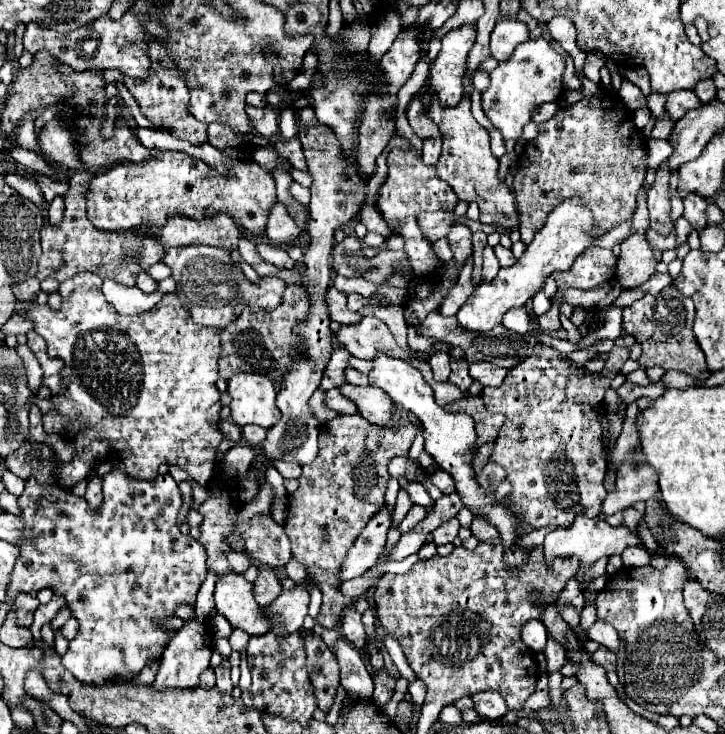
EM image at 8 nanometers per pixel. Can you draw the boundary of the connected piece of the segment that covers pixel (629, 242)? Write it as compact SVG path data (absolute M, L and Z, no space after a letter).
M632 234L620 244L618 282L624 288L634 288L646 282L654 274L654 270L656 270L656 258L642 234Z

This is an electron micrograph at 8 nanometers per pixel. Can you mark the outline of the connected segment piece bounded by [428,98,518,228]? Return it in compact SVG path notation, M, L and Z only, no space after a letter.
M432 98L432 106L428 116L442 134L442 156L436 164L436 176L456 192L458 200L476 202L480 206L480 222L482 224L500 224L504 228L518 226L518 208L514 192L498 178L498 158L490 150L488 132L474 120L470 112L470 100L460 100L454 108L444 108L436 98Z

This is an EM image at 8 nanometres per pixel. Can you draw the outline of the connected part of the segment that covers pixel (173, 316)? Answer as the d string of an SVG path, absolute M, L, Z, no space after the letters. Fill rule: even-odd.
M96 288L76 290L60 310L50 310L36 302L28 302L28 310L24 310L26 304L18 302L18 306L18 312L34 320L36 332L48 344L48 354L58 356L64 366L74 368L74 374L62 374L66 392L54 396L54 408L44 414L44 430L48 434L60 434L76 448L74 460L70 464L60 464L62 486L70 488L80 480L86 480L92 462L100 458L122 460L128 476L136 480L152 480L158 476L160 464L172 464L188 472L200 486L206 486L212 478L216 448L224 438L218 430L222 404L216 388L216 380L220 378L220 328L196 324L176 294L164 294L160 304L136 316L118 314Z

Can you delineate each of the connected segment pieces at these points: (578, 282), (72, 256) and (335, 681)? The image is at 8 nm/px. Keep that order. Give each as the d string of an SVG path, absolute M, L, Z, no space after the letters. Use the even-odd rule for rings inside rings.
M590 246L584 250L574 264L564 272L552 272L552 278L558 284L558 290L569 288L590 290L608 282L606 274L616 264L612 250Z
M76 170L70 178L70 188L64 196L64 218L58 226L44 226L42 228L42 256L38 260L38 280L44 278L56 278L58 282L64 282L80 272L92 272L100 276L102 280L112 278L124 286L134 286L136 276L144 270L148 270L152 264L160 262L166 254L164 246L156 240L156 226L140 224L136 228L124 230L124 232L106 232L98 230L86 216L86 192L88 184L94 178L90 170Z
M300 630L300 634L304 638L306 670L314 686L318 708L328 714L332 708L338 684L340 684L340 668L338 668L336 656L322 642L320 634L316 634L314 630Z

